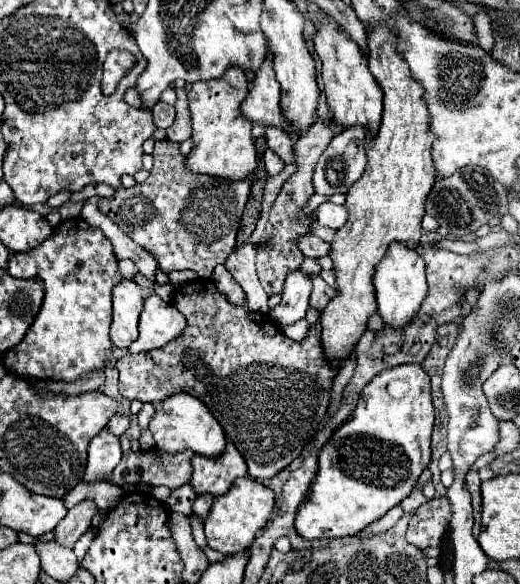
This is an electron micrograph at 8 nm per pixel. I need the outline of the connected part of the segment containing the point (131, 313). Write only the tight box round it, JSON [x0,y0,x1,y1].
[110,279,144,349]

